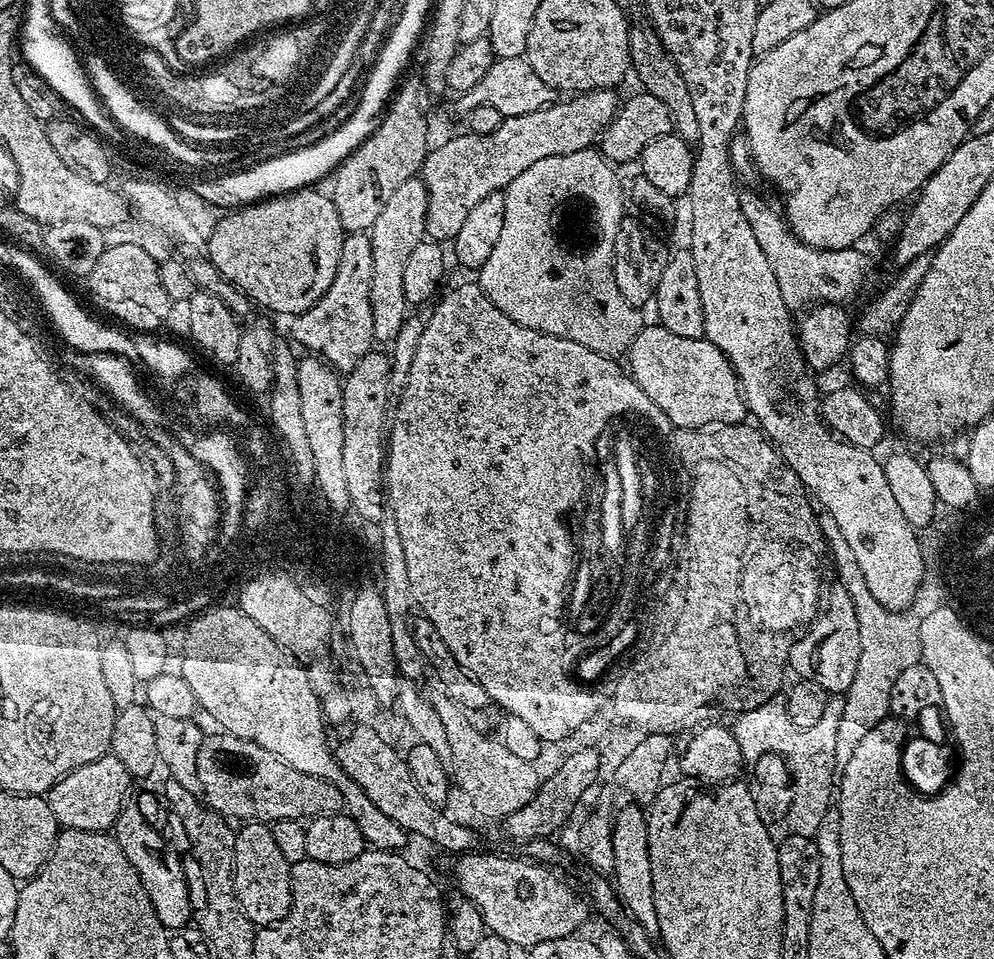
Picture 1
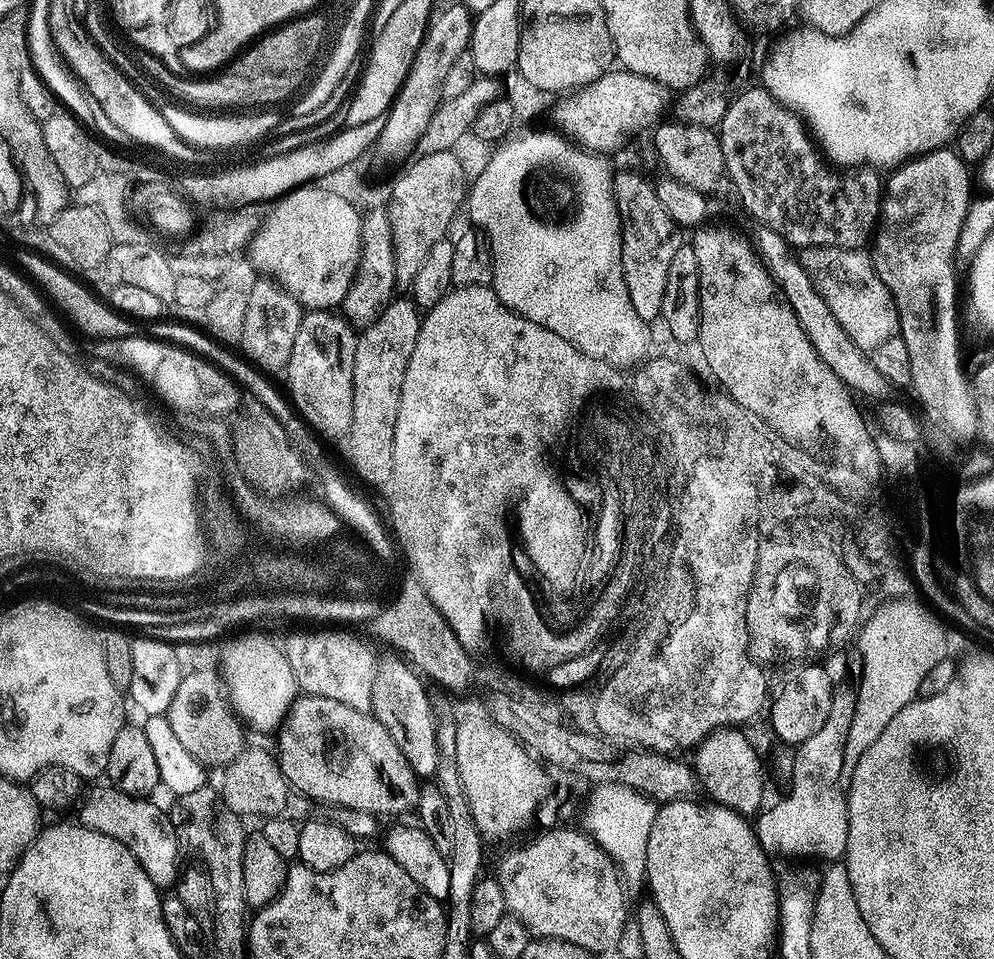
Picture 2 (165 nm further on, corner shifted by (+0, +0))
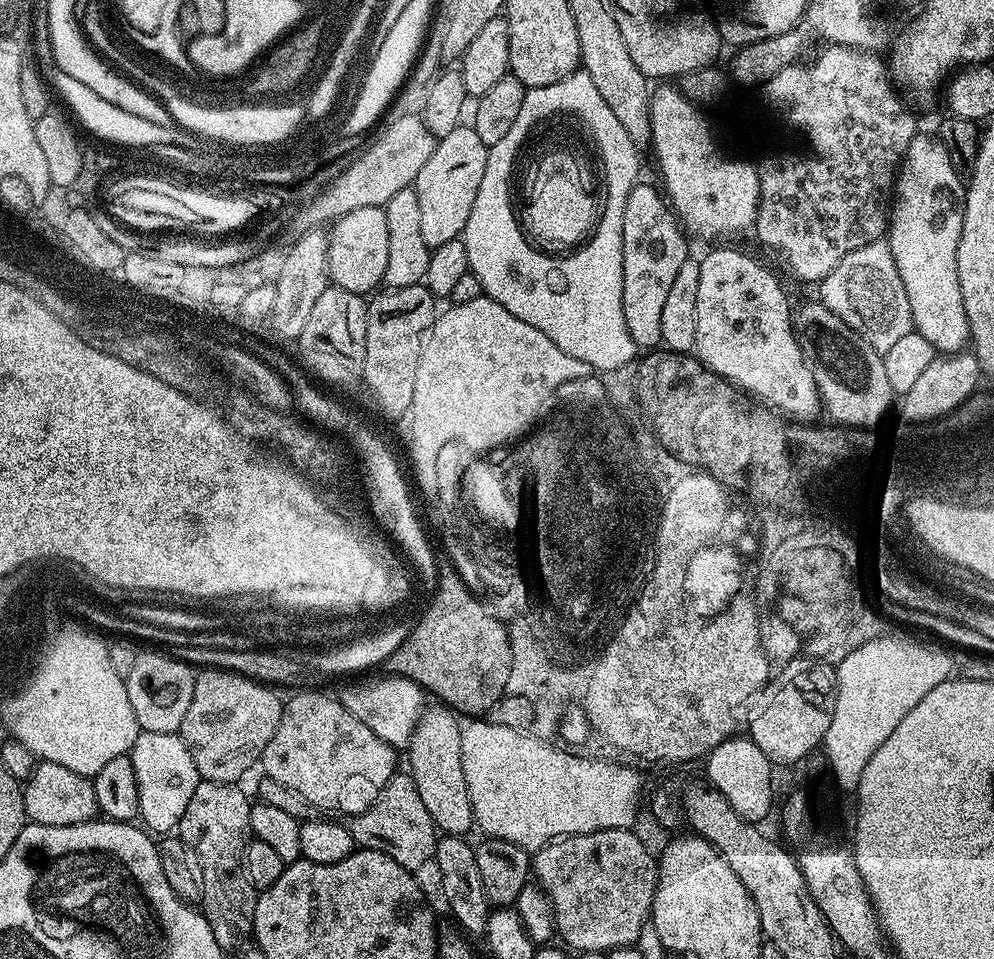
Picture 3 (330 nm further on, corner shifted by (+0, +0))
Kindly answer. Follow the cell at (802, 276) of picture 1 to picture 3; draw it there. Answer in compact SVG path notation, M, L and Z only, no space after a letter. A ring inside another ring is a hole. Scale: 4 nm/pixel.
M881 238L866 246L858 246L858 250L850 250L826 278L819 281L819 303L825 304L850 330L854 330L874 350L883 354L896 345L901 338L913 332L910 301L895 266L894 255L887 239Z

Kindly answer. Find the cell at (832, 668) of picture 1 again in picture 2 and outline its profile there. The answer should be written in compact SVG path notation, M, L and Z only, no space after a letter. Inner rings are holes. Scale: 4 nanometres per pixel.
M850 686L837 687L832 693L830 711L821 729L795 747L790 796L770 810L761 811L754 824L759 844L769 856L791 860L820 858L823 862L843 859L846 842L849 841L849 812L847 795L839 782L843 779L841 772L846 740L849 738L855 705L855 689Z

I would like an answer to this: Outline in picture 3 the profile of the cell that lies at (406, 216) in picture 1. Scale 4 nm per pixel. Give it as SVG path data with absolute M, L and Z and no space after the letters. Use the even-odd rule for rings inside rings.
M461 126L437 139L434 154L418 170L414 187L418 194L422 238L426 238L428 249L463 237L466 222L470 222L470 210L474 210L474 198L478 198L478 186L482 186L482 174L486 174L488 150L489 145L478 138L471 126Z

